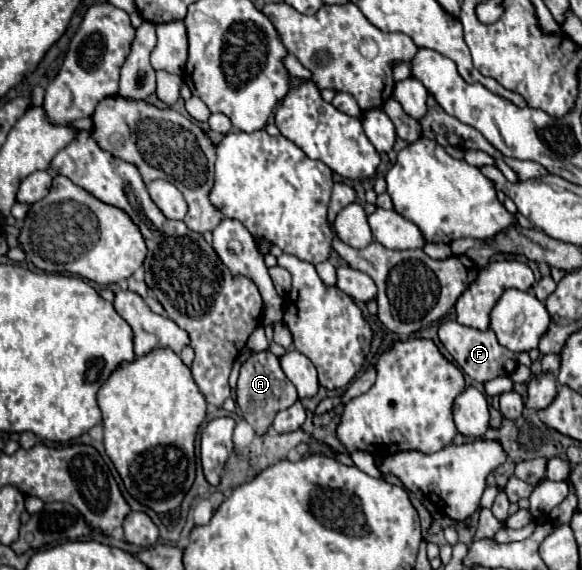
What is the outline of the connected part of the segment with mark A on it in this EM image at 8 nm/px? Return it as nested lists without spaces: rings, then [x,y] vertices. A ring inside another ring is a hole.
[[[262,351],[252,355],[240,369],[238,387],[236,387],[236,403],[242,411],[242,417],[252,425],[256,435],[264,435],[268,427],[274,421],[274,415],[298,401],[298,393],[294,391],[294,385],[286,379],[280,359],[272,355],[270,351]]]

